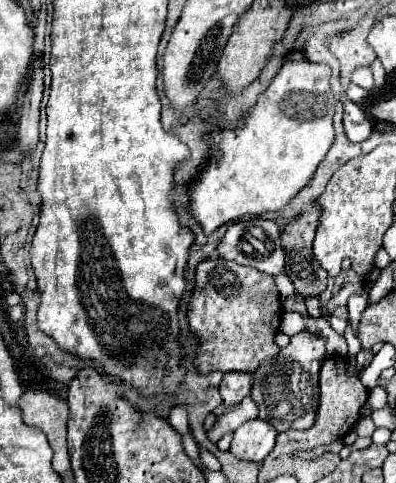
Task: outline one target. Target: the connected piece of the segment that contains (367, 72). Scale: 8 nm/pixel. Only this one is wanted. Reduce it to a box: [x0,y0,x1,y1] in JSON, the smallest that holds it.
[352,68,374,90]

